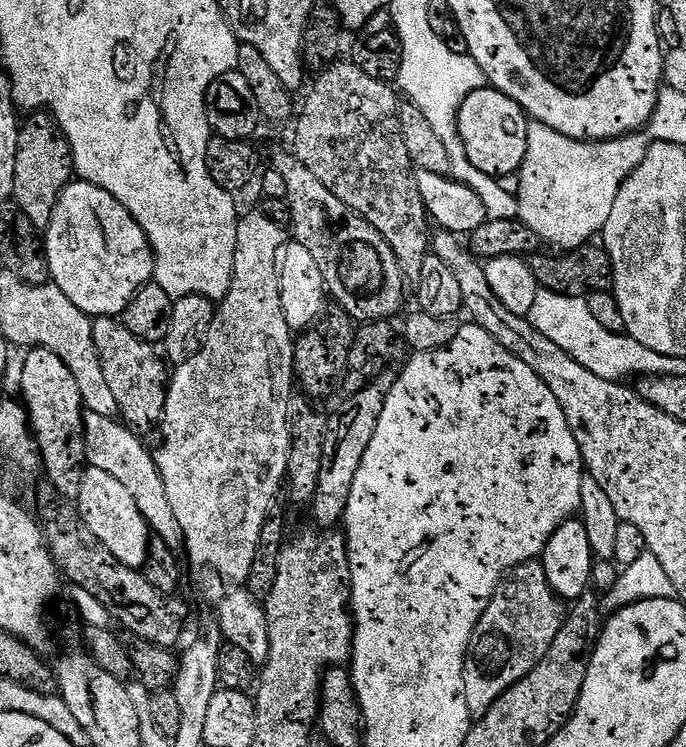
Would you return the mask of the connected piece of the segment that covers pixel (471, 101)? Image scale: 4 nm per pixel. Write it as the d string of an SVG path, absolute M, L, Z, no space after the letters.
M491 86L474 90L474 94L470 94L458 110L458 130L466 158L470 158L470 162L478 166L482 174L497 178L515 177L519 173L528 149L529 123L528 113L521 110L514 98Z

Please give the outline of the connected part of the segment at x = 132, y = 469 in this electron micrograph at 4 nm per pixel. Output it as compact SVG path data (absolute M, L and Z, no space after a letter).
M84 413L84 441L88 451L87 463L98 470L106 470L110 478L122 482L126 490L134 498L138 510L142 510L142 518L146 518L149 529L158 538L166 541L166 546L176 550L181 547L182 537L180 527L174 518L174 510L170 507L170 498L166 498L166 486L162 486L162 474L158 474L156 457L143 444L137 433L131 432L119 419Z

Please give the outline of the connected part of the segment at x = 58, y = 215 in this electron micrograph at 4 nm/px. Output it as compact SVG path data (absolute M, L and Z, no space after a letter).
M79 178L62 190L42 239L51 283L62 290L78 310L93 318L119 317L128 301L153 279L156 271L156 256L148 235L138 226L130 210L106 190Z

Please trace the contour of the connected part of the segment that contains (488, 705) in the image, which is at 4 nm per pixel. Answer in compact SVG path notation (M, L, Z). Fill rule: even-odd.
M539 559L527 560L508 573L486 606L464 659L466 706L473 721L481 720L511 687L542 662L562 629L565 615L565 601L550 586Z

